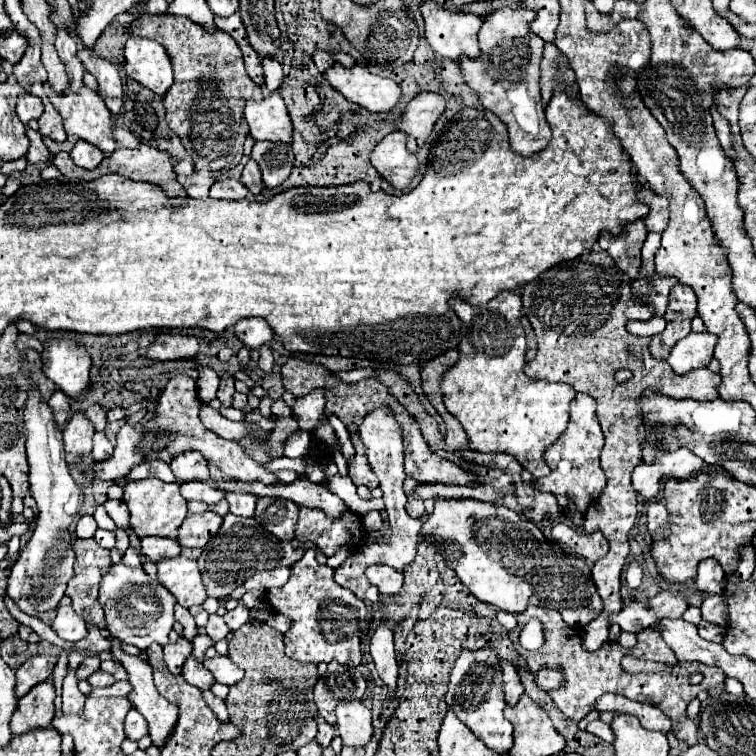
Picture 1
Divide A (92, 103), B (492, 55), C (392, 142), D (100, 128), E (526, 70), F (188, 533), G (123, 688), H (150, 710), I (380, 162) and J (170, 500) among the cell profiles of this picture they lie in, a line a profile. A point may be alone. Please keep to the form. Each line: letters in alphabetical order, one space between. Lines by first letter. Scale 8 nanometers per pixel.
A D
B E
C I
F
G
H
J

